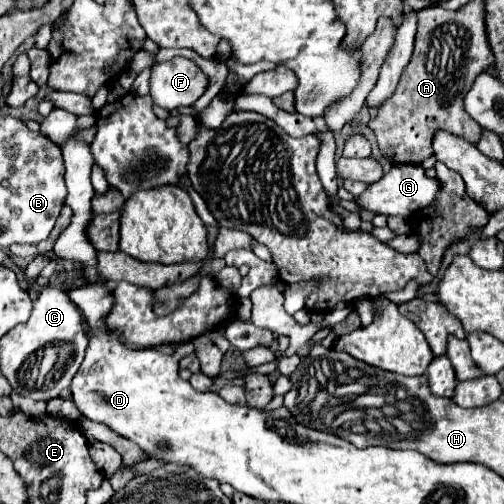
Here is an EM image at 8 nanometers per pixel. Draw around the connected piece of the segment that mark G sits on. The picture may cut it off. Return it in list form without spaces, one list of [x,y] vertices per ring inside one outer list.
[[[393,166],[379,182],[371,184],[361,196],[357,196],[357,202],[375,214],[385,214],[385,216],[411,216],[413,212],[429,206],[441,190],[441,182],[437,178],[429,178],[421,166]]]

